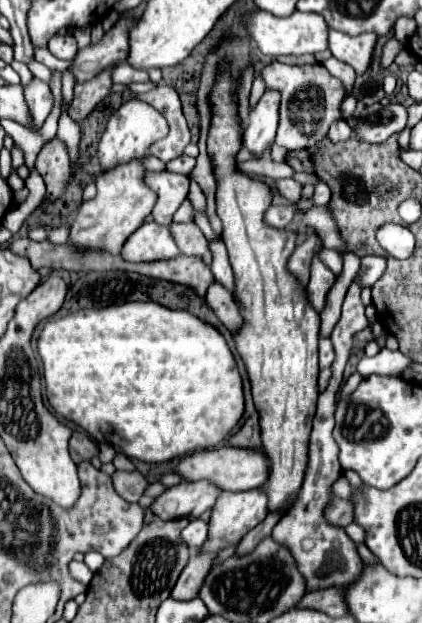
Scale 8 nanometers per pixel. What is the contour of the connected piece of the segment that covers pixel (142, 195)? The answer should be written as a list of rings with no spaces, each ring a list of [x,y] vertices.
[[[130,160],[106,174],[98,174],[98,194],[92,200],[82,202],[74,222],[70,224],[70,240],[82,248],[102,248],[112,254],[120,254],[128,236],[144,224],[146,216],[152,212],[158,200],[154,196],[154,190],[150,190],[150,186],[144,180],[146,174],[148,170],[144,168],[142,160]]]

